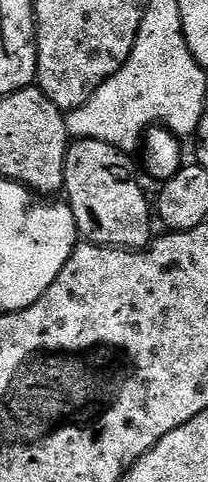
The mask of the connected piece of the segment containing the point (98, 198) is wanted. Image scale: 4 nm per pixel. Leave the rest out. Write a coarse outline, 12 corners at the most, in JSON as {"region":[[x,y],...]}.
{"region":[[72,140],[63,189],[80,238],[142,251],[153,205],[124,150]]}

